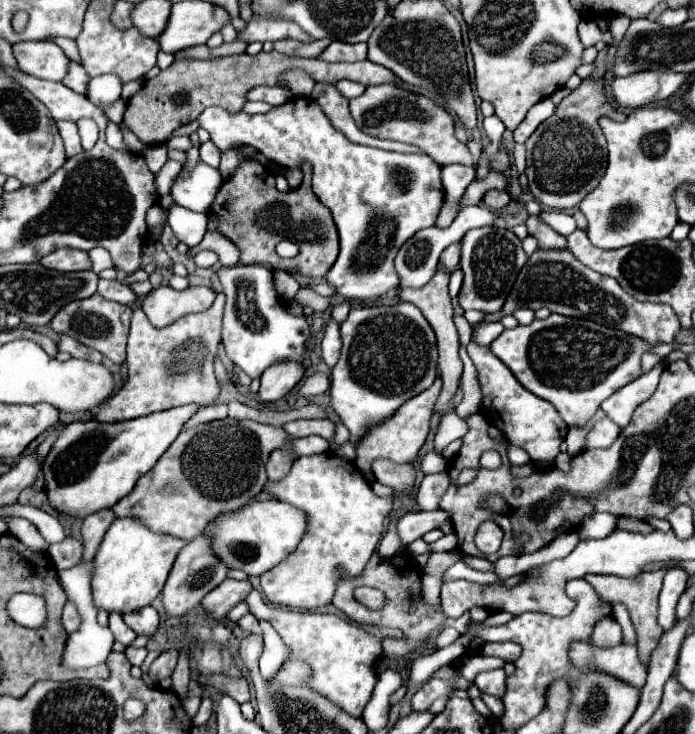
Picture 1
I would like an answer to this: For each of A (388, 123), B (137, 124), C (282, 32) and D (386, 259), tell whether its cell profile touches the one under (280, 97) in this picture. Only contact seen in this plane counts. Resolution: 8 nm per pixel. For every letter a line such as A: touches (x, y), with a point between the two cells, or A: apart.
A: apart
B: touches (259, 86)
C: apart
D: touches (284, 103)

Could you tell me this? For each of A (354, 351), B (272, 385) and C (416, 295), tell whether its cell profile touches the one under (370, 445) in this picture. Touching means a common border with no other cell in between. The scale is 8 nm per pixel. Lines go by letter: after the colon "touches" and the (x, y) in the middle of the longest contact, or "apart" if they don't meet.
A: touches (394, 411)
B: apart
C: touches (438, 393)

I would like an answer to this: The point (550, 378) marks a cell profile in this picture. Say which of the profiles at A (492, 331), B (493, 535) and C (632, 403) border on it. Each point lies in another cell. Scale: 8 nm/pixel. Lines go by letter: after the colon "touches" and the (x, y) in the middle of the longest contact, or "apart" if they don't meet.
A: touches (496, 338)
B: apart
C: touches (618, 389)

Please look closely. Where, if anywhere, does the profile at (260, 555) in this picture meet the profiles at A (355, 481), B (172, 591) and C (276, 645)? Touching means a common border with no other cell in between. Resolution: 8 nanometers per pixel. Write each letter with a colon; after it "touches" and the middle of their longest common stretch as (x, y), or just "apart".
A: touches (300, 541)
B: touches (215, 552)
C: apart

